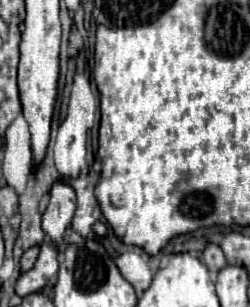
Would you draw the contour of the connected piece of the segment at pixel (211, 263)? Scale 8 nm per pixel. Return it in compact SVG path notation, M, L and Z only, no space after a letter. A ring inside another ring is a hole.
M209 244L201 256L203 264L209 268L209 272L215 276L221 268L227 266L227 260L225 260L225 254L223 250L217 246L217 244Z

